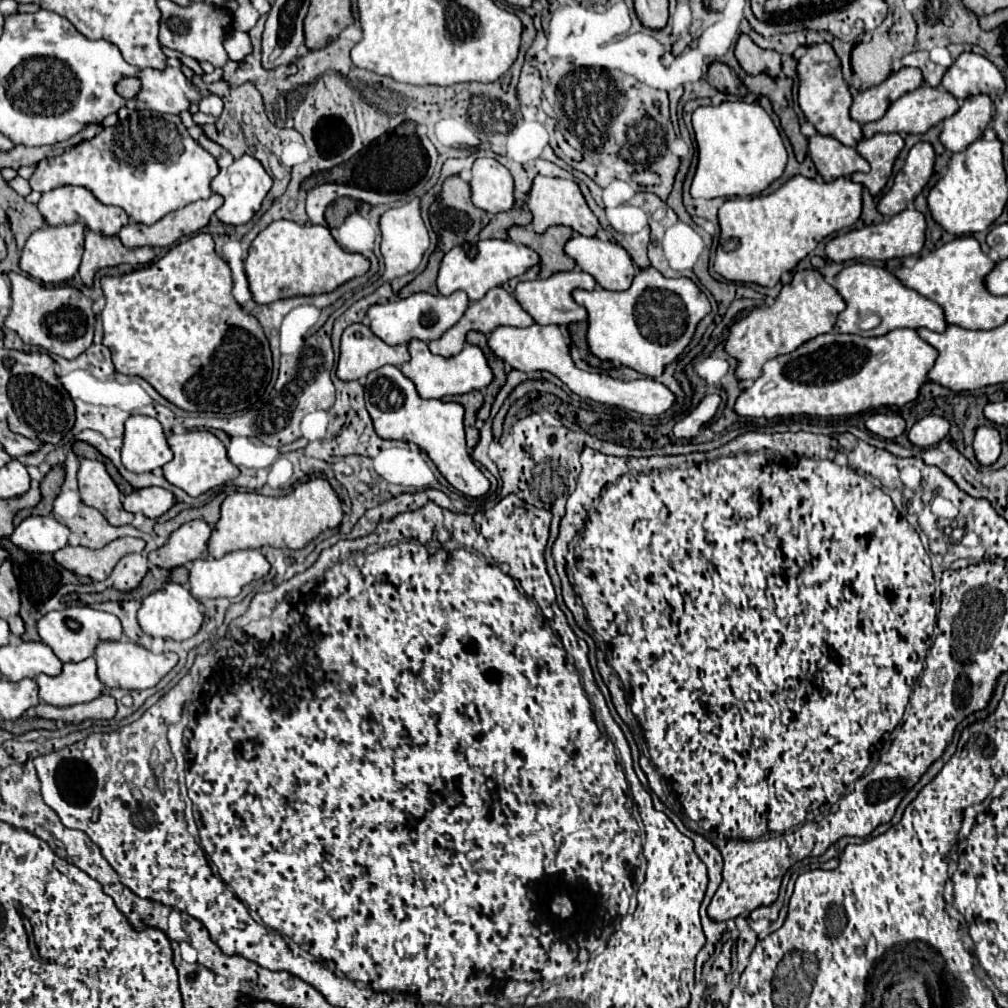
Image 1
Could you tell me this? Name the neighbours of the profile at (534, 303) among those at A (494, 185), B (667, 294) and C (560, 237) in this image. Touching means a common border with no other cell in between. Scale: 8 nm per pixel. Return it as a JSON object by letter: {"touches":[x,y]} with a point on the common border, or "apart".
{"A":"apart","B":{"touches":[581,304]},"C":{"touches":[558,272]}}

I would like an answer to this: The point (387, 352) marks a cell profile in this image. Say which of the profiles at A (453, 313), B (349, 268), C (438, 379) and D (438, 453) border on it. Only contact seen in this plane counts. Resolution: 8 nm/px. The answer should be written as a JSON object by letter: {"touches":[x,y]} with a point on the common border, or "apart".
{"A":{"touches":[380,338]},"B":"apart","C":{"touches":[409,356]},"D":{"touches":[378,368]}}

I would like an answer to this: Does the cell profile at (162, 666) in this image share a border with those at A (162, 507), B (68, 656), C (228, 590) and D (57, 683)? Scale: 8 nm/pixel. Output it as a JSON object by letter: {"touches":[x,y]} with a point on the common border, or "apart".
{"A":"apart","B":{"touches":[101,642]},"C":"apart","D":{"touches":[97,674]}}

